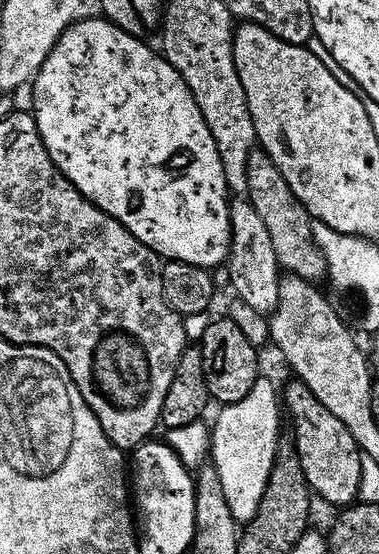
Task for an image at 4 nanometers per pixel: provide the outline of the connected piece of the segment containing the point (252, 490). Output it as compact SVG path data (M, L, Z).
M260 378L255 381L253 390L249 390L249 394L241 398L241 402L222 405L218 411L219 417L215 420L215 426L213 424L210 429L209 460L219 475L221 490L225 494L225 502L229 502L231 517L236 522L248 522L255 516L269 482L281 437L281 408L277 403L277 388L266 378Z

